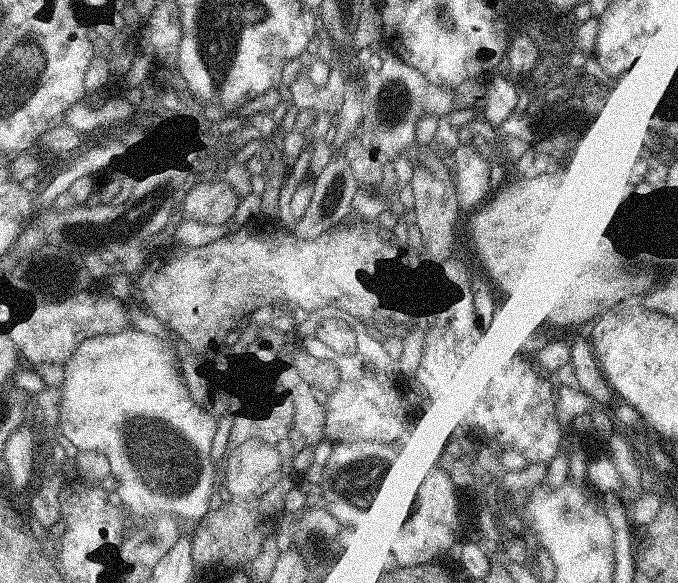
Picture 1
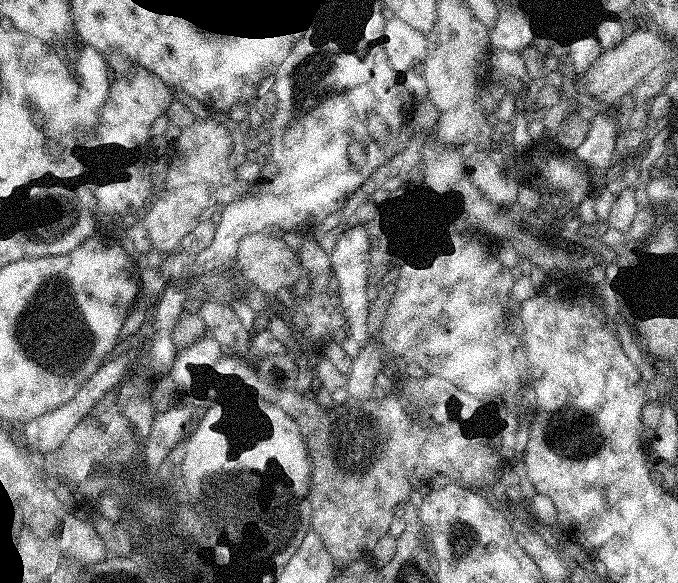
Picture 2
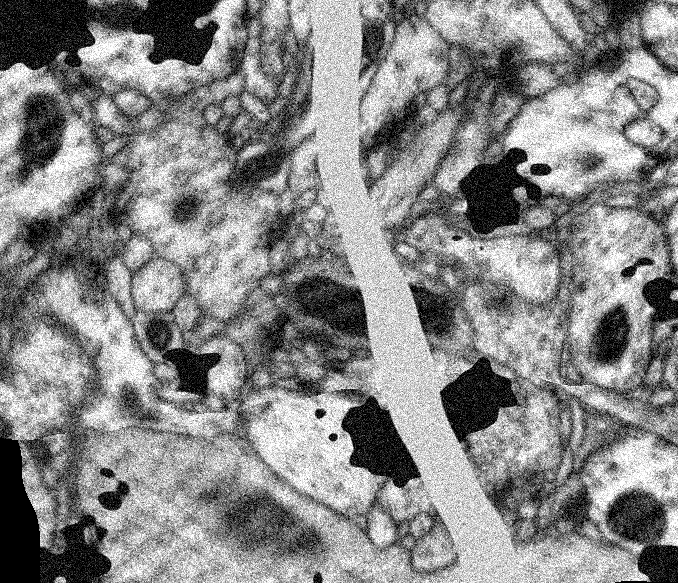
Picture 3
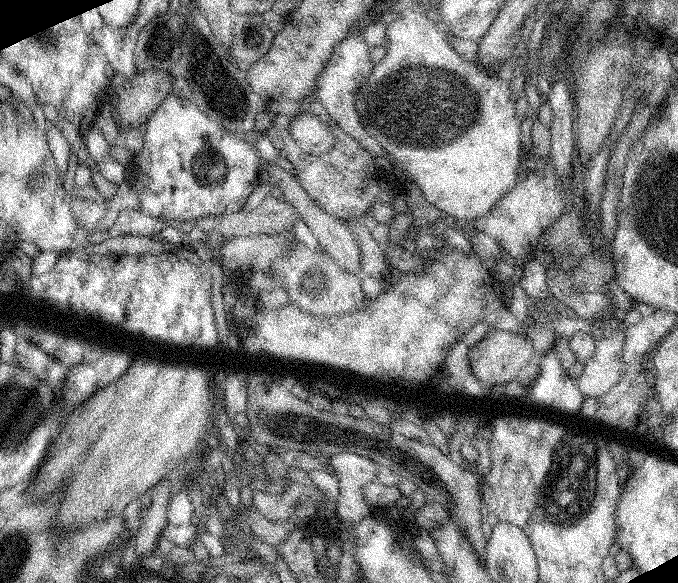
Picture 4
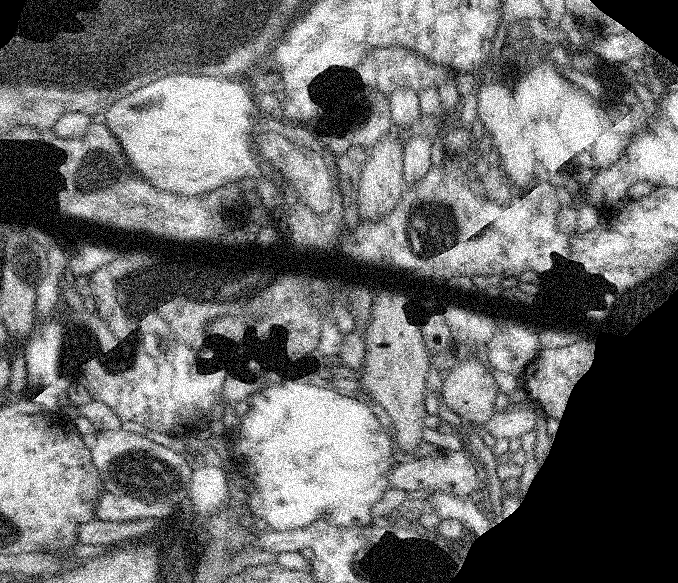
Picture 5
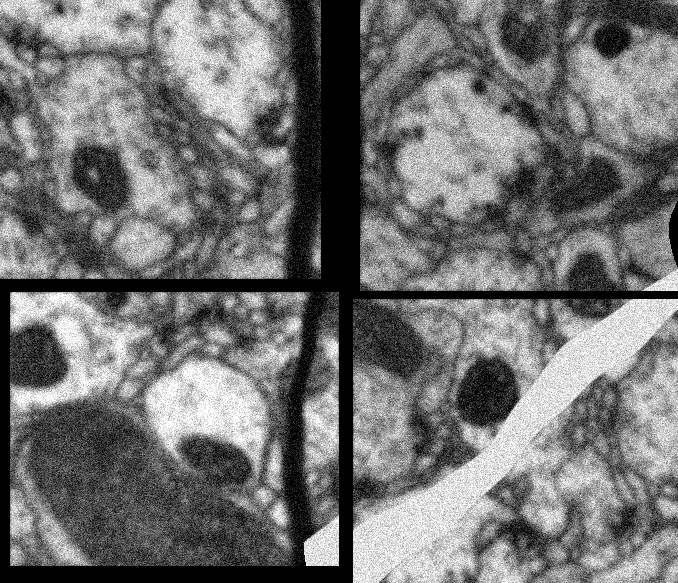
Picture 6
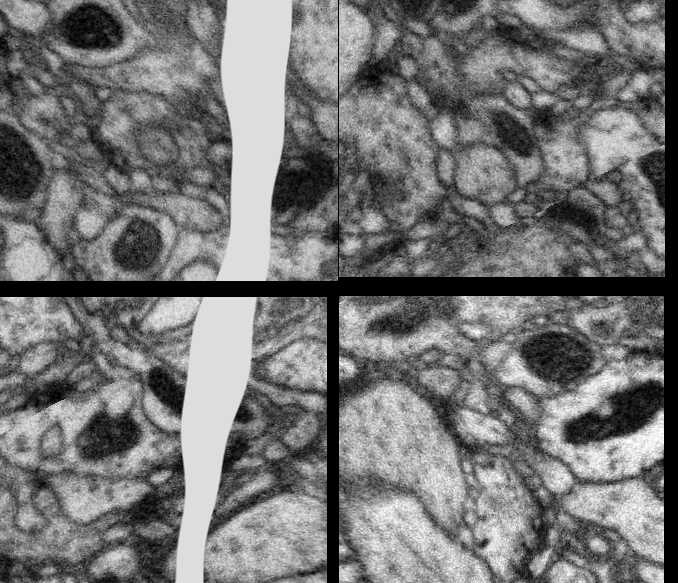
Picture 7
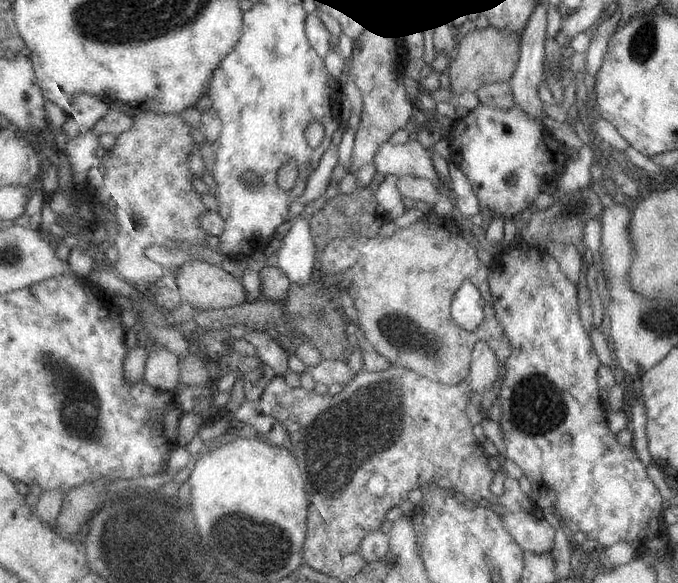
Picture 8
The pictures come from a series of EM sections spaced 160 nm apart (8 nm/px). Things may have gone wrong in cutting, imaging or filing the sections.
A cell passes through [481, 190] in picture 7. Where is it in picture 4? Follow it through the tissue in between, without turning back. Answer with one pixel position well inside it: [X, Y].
[497, 358]

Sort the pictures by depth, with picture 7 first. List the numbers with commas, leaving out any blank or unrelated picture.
7, 1, 4, 2, 8, 6, 5, 3

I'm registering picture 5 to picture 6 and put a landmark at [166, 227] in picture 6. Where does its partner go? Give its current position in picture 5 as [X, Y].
[378, 239]

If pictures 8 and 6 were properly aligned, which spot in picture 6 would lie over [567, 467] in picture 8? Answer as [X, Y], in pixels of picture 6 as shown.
[530, 473]

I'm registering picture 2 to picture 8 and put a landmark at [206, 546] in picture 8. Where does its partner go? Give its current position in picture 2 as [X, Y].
[218, 506]

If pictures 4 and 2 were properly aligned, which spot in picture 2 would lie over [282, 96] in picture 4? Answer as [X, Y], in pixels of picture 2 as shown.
[347, 575]

